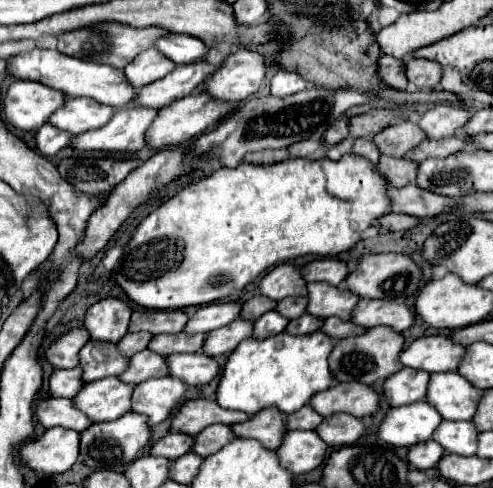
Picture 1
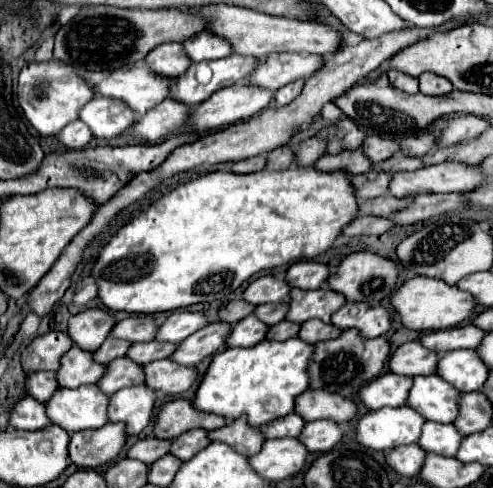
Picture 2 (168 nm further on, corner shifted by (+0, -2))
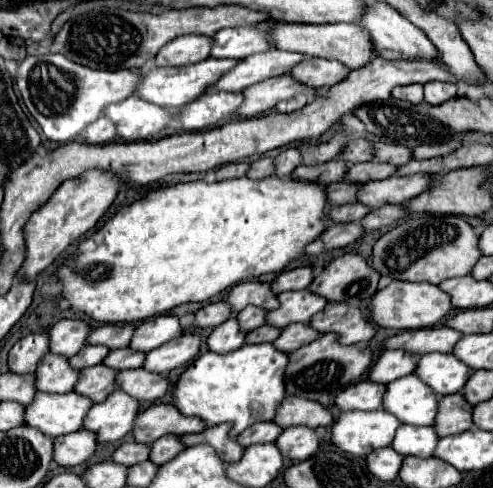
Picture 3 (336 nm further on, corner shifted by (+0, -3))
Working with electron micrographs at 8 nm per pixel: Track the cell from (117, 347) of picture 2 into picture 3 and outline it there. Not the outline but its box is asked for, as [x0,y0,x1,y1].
[71,344,109,370]

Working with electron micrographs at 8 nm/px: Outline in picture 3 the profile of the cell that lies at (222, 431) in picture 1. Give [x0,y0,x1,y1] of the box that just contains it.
[151,434,185,466]

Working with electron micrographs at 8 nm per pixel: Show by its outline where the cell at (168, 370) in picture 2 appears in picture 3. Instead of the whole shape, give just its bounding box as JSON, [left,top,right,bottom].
[117,368,171,402]

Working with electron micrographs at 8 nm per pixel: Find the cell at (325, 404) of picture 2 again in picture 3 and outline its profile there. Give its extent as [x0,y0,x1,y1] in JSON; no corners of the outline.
[273,396,333,428]

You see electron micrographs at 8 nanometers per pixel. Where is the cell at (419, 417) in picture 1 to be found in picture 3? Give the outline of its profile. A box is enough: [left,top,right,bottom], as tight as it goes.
[333,412,401,456]

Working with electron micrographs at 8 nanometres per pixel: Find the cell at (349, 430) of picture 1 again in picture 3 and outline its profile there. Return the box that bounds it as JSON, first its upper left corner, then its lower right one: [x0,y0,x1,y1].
[275,426,321,462]

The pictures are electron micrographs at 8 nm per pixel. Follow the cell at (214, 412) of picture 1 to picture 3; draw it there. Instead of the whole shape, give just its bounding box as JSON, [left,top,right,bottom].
[133,404,207,444]

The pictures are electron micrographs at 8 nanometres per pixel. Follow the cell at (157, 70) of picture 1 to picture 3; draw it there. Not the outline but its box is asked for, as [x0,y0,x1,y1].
[155,36,211,66]

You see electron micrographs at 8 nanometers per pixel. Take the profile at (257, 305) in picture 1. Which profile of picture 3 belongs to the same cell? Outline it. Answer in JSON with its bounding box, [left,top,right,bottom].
[193,302,233,328]

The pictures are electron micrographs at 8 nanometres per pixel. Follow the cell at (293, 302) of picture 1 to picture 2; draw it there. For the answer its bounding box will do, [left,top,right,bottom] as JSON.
[255,303,287,325]

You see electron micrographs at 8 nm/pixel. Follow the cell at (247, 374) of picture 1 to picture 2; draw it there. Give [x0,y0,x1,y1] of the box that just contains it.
[193,337,313,427]

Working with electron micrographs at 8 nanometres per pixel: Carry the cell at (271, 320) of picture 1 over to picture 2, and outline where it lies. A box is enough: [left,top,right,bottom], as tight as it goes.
[227,315,267,347]

